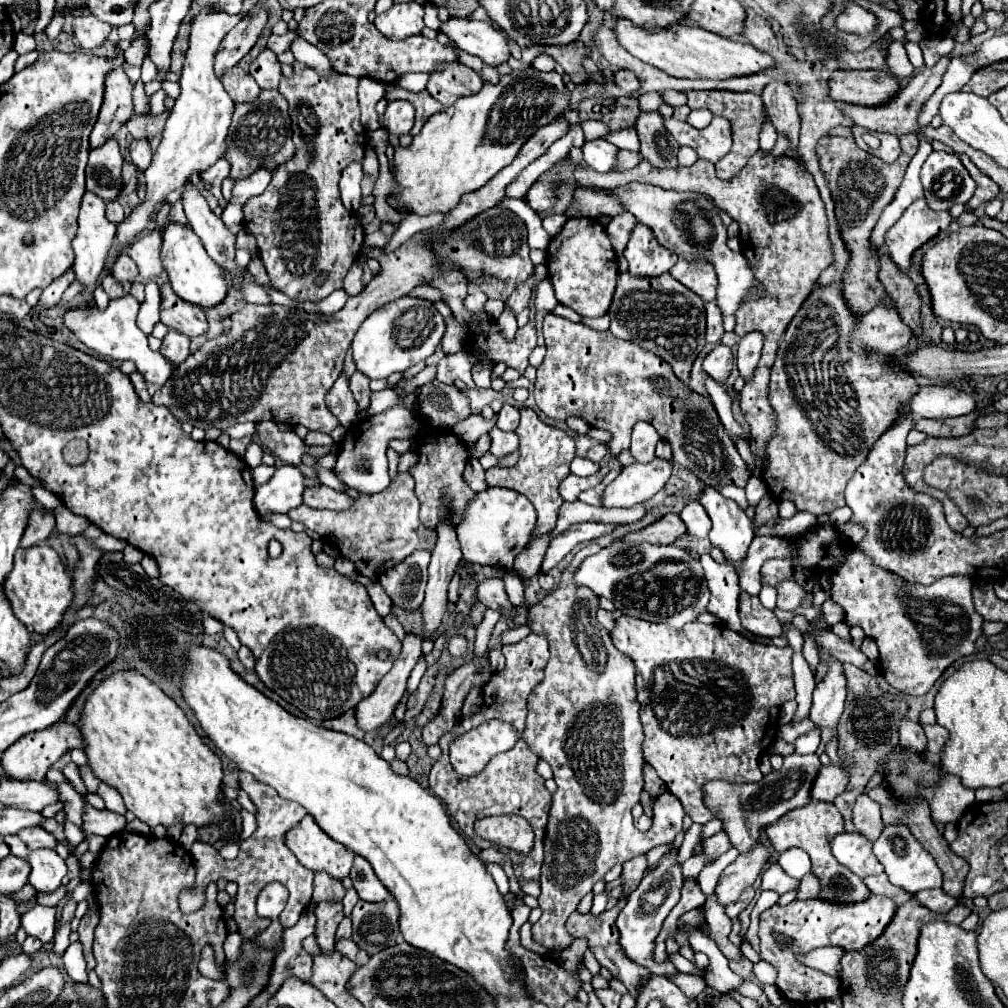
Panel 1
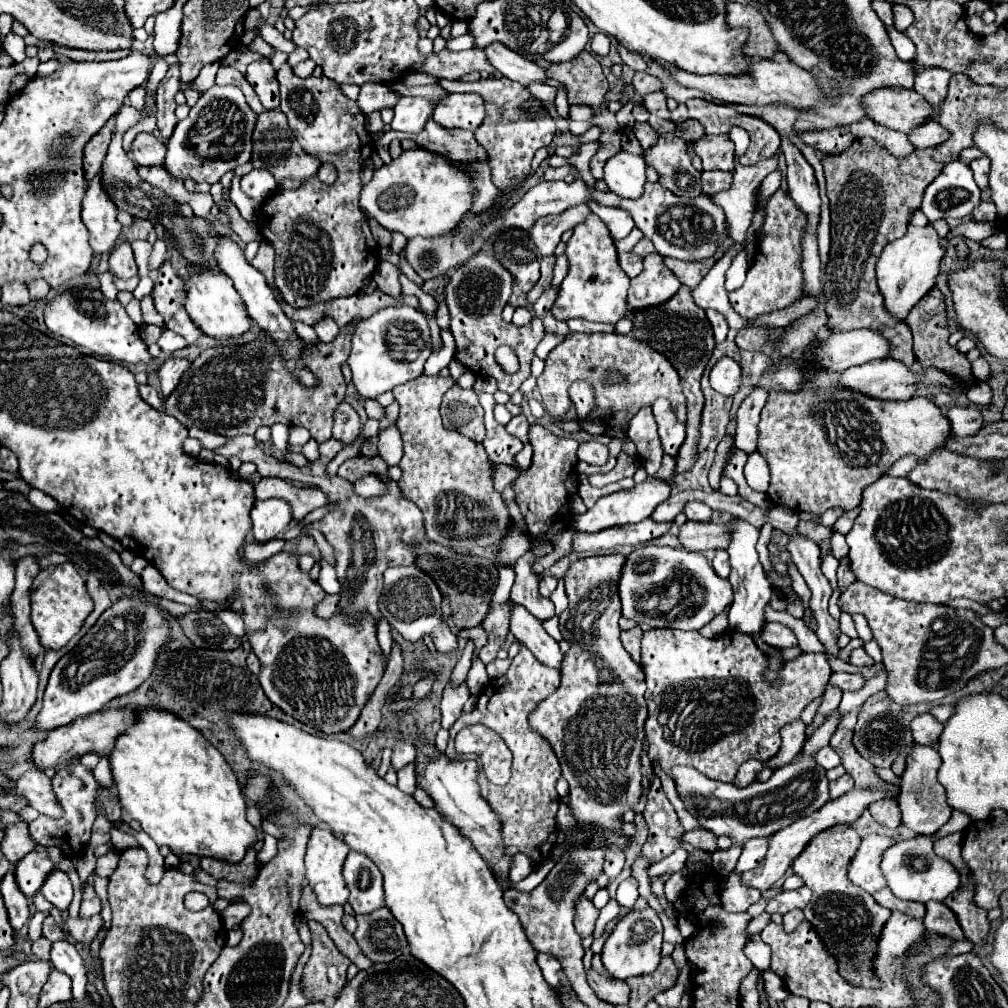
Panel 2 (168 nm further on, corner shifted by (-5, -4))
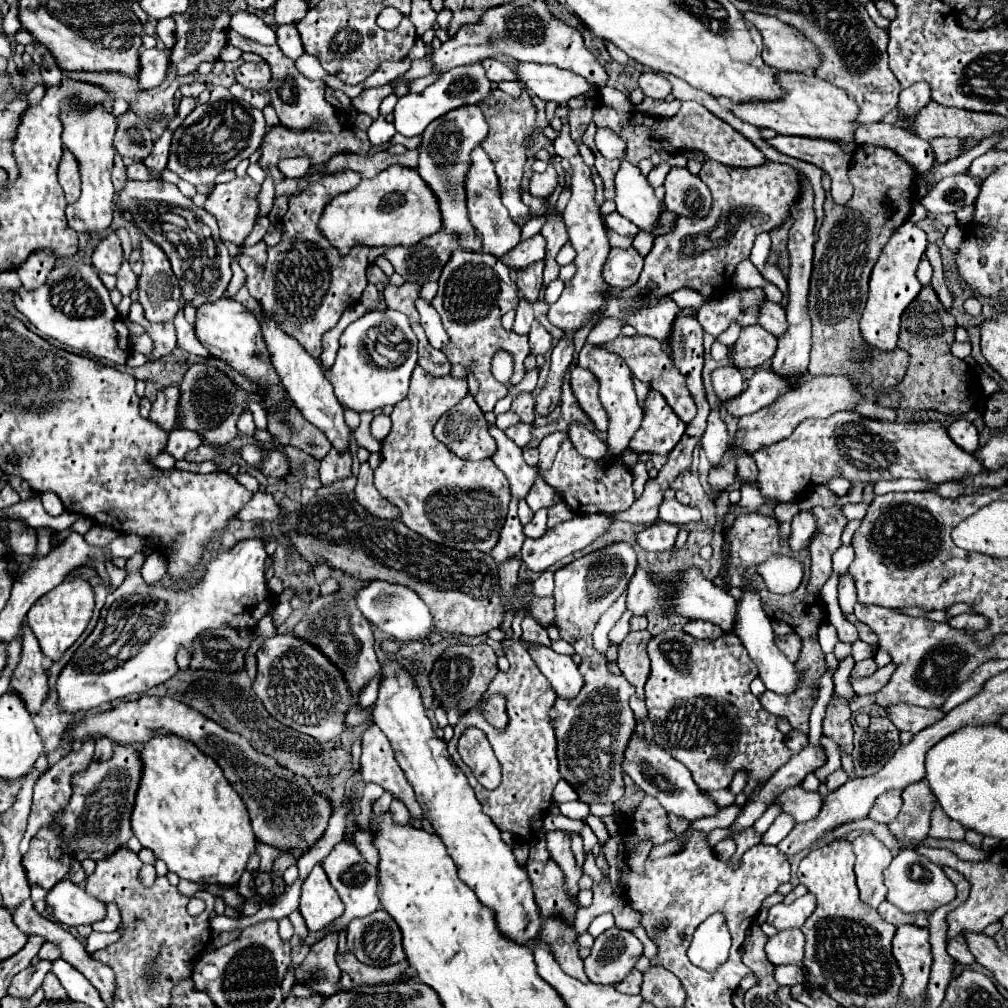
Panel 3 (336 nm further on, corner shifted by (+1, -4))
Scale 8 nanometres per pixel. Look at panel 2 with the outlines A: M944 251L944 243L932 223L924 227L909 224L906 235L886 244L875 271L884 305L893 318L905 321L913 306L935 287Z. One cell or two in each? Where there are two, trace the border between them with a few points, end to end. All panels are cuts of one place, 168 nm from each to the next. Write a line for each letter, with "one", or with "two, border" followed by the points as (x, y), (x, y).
A: one

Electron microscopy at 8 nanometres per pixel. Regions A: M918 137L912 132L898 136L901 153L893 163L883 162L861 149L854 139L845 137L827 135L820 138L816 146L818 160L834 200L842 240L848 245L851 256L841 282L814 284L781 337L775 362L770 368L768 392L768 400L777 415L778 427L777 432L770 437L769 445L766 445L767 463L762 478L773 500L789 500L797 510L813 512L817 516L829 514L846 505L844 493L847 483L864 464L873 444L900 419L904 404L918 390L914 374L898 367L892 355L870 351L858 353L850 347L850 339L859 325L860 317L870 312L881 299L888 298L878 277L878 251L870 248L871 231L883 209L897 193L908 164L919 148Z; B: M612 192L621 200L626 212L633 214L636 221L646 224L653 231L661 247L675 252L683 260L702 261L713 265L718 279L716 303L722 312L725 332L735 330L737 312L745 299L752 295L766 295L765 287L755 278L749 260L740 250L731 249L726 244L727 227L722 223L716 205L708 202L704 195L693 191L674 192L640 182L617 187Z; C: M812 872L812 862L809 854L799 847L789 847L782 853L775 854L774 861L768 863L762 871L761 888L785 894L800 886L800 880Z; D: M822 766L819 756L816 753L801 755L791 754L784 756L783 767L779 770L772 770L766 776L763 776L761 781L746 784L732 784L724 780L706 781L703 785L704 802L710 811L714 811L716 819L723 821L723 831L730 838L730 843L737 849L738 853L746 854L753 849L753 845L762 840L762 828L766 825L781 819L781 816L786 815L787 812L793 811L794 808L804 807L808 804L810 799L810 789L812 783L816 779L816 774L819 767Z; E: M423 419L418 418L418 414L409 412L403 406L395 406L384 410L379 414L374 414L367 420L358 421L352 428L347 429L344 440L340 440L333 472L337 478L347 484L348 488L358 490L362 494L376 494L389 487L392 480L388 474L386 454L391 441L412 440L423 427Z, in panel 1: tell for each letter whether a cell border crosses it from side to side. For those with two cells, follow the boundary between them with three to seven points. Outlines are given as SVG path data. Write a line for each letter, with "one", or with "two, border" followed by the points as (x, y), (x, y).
A: two, border (841, 282), (844, 300), (860, 316)
B: one
C: two, border (773, 861), (788, 875), (799, 881)
D: one
E: one

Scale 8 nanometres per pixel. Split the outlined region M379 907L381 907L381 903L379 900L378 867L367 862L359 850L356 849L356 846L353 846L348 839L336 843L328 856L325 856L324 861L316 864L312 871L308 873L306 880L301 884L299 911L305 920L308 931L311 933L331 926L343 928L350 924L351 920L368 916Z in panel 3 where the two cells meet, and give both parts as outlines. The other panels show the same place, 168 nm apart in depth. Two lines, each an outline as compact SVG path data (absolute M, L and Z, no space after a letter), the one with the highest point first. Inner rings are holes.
M344 839L343 841L336 843L328 856L325 856L324 861L322 861L321 864L326 871L326 875L333 888L336 889L336 892L338 892L340 899L345 906L342 915L331 924L327 925L325 929L331 926L343 928L350 924L351 920L368 916L368 914L372 914L381 907L379 900L378 867L372 866L372 864L367 862L350 840Z
M316 864L301 884L299 911L309 932L323 930L344 912L345 906L333 888L322 864Z

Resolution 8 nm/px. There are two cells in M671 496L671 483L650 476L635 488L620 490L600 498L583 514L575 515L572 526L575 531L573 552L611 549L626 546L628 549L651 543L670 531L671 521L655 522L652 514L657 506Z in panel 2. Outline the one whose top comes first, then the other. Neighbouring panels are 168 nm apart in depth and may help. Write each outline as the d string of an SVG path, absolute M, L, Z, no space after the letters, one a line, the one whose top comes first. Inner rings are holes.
M650 476L646 481L636 483L635 488L616 491L600 498L583 514L575 515L572 519L572 526L574 531L594 534L623 524L640 522L645 518L651 518L657 506L668 500L669 496L671 496L671 483Z
M654 519L644 520L631 524L623 524L614 528L587 534L575 531L573 552L611 549L626 546L628 549L651 543L652 540L664 536L670 531L671 521L655 522Z

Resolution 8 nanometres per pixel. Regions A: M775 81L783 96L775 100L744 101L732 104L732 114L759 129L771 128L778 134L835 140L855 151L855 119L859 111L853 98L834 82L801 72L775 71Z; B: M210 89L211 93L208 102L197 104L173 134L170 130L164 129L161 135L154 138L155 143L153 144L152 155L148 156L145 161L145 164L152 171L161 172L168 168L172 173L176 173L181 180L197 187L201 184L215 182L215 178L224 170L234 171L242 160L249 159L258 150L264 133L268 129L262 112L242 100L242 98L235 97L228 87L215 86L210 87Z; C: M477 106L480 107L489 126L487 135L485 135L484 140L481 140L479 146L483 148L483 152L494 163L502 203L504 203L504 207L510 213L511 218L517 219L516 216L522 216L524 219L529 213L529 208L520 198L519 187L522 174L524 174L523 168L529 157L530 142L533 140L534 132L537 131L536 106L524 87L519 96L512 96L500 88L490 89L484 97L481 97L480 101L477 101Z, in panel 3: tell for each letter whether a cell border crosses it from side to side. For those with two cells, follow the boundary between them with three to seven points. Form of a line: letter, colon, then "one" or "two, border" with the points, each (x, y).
A: one
B: two, border (173, 134), (168, 148), (166, 167)
C: one

